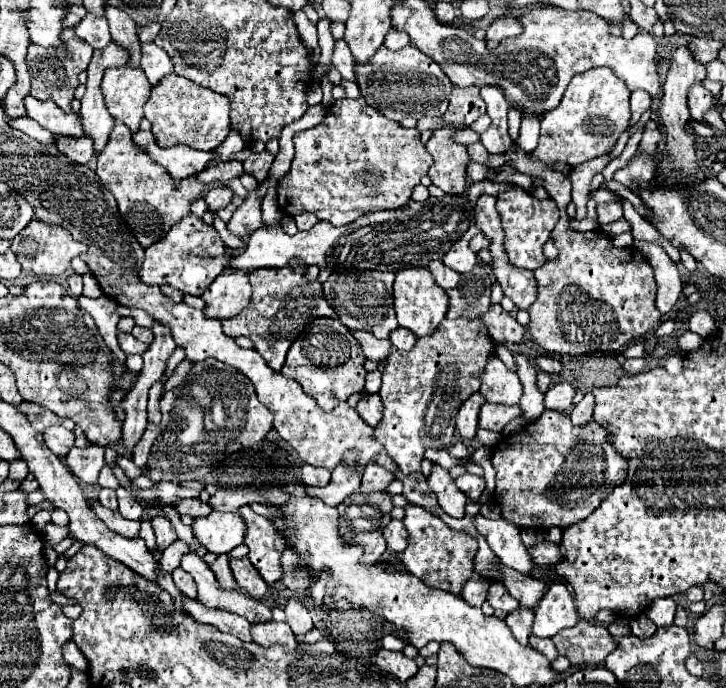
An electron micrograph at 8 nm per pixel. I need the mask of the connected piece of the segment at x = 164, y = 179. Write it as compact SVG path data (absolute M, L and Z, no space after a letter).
M121 122L115 124L105 150L99 152L95 172L101 178L103 186L113 192L123 220L143 248L149 248L153 242L159 242L173 224L189 216L191 202L201 198L205 190L205 186L199 184L195 178L171 178L165 168L155 164L145 152L141 152L133 144L131 132Z

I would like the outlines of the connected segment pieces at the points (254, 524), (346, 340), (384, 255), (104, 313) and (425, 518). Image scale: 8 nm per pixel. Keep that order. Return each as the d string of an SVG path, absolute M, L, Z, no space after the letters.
M241 506L235 514L239 514L247 526L245 544L249 546L249 560L265 578L265 582L273 584L281 578L281 552L285 548L285 536L275 528L269 518L255 514L249 506Z
M313 318L313 322L309 322L309 326L301 332L301 338L297 338L289 348L281 374L297 380L323 410L333 410L351 394L363 392L367 374L363 368L365 360L367 358L361 354L359 342L353 338L347 326L343 326L337 318Z
M315 104L309 106L307 112L287 124L279 138L279 154L275 156L275 162L271 166L269 178L269 190L261 202L263 210L263 222L267 228L261 228L251 234L247 240L247 250L239 256L231 258L229 268L233 270L259 270L259 268L283 268L287 262L301 260L305 266L319 266L321 270L337 272L337 270L381 270L381 272L399 272L405 268L421 268L427 266L431 260L441 260L449 246L457 238L461 238L473 218L473 210L467 206L467 200L461 196L445 196L445 198L427 198L425 202L409 200L405 206L389 212L373 212L367 216L361 216L357 222L349 222L341 228L335 228L329 222L317 222L309 232L297 232L295 236L289 236L281 230L279 224L283 213L277 202L277 186L285 170L289 170L289 164L293 160L293 134L305 128L317 126L325 118L325 106Z
M79 296L77 298L79 306L89 312L99 328L99 334L103 336L105 344L111 348L113 352L113 362L115 362L115 376L121 374L121 370L125 370L125 358L127 354L119 348L117 344L117 322L119 322L119 312L117 312L117 304L113 302L113 298L109 296L99 296L99 298L87 298L87 296Z
M407 504L403 524L409 532L409 546L403 552L403 570L425 580L427 586L443 588L453 594L461 594L463 584L473 574L473 558L477 554L477 538L469 536L467 532L457 532L449 528L439 516L431 514L423 506Z

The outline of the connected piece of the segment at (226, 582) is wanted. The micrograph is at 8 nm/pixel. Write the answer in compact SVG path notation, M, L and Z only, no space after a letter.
M221 554L217 556L217 560L211 564L211 570L219 582L219 586L225 586L225 590L237 590L237 580L233 578L231 574L231 568L229 568L229 556L227 554Z

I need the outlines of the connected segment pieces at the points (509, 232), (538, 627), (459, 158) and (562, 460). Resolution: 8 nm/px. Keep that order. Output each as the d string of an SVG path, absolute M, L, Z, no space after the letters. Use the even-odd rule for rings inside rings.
M511 188L511 190L501 192L497 196L497 212L499 212L501 222L503 222L505 250L509 254L509 260L515 266L527 268L527 270L535 270L535 268L543 266L545 256L543 256L541 248L549 240L551 230L555 228L555 224L559 222L557 204L551 198L539 200L539 198L531 196L531 194L527 194L523 188Z
M553 582L535 608L533 634L539 638L551 638L563 628L575 626L579 620L575 600L563 582Z
M441 126L433 130L433 136L427 142L427 150L433 156L433 166L429 168L429 176L433 184L437 184L447 194L463 194L467 188L465 168L471 158L465 146L453 140L457 126Z
M545 410L535 422L525 424L519 434L503 438L491 454L491 464L497 472L495 502L501 508L501 518L517 524L519 528L565 528L587 518L615 486L625 482L627 476L627 460L613 450L613 446L605 440L605 434L607 432L597 422L579 428L571 424L565 412ZM579 480L593 480L593 486L581 486Z

